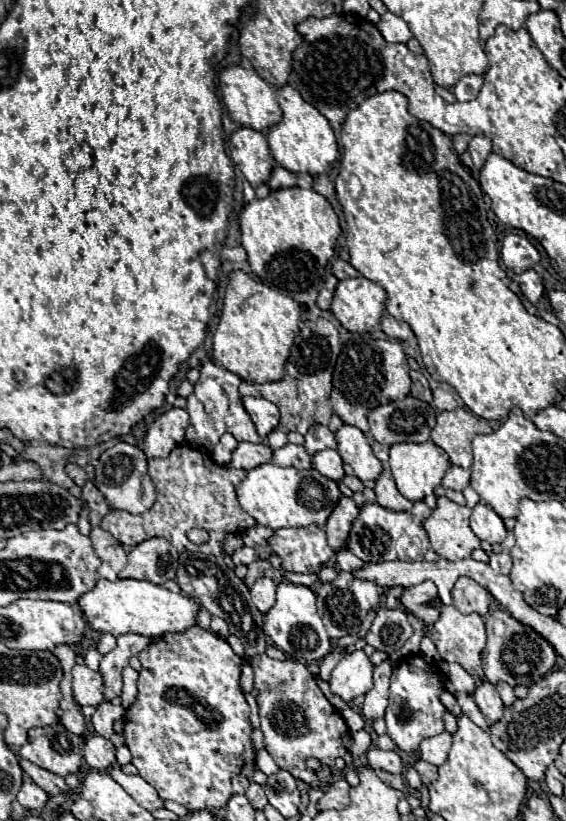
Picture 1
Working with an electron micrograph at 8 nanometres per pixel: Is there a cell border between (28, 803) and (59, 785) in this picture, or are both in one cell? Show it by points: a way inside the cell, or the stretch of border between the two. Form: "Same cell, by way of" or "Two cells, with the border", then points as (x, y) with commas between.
Two cells, with the border (24, 774), (31, 777), (50, 796)

